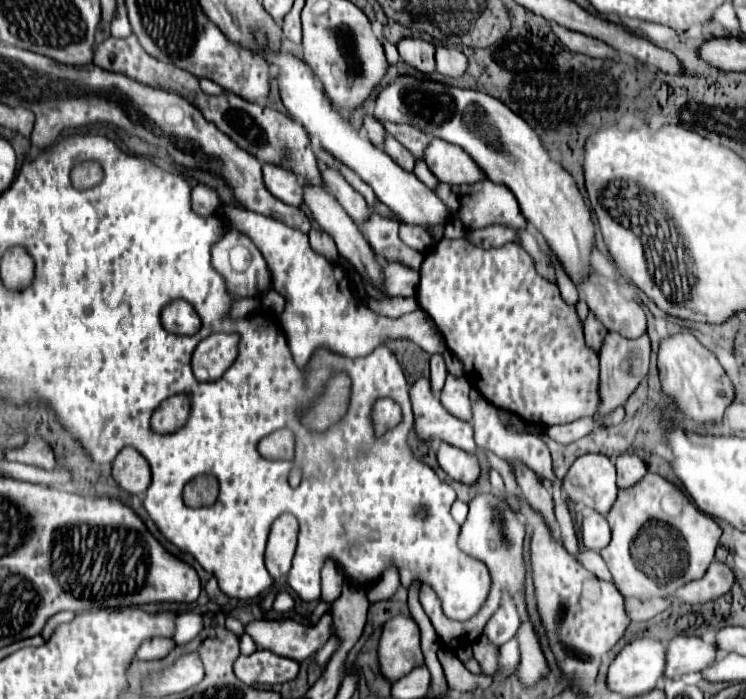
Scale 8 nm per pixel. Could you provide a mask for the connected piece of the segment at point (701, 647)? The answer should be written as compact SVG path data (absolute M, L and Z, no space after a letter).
M678 635L666 645L666 669L664 677L702 671L716 659L716 645L706 643L700 637Z

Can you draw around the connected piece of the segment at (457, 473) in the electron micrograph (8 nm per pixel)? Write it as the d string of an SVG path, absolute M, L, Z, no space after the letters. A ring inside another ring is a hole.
M440 443L438 463L454 481L474 485L480 477L480 465L478 465L476 455L456 449L448 443Z

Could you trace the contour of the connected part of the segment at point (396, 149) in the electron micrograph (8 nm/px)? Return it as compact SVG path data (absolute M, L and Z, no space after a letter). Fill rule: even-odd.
M386 137L386 143L384 143L384 151L394 159L394 161L398 161L398 165L402 165L402 169L406 169L406 171L412 171L414 169L414 163L416 163L416 159L410 155L410 151L404 147L404 145L400 145L394 137Z

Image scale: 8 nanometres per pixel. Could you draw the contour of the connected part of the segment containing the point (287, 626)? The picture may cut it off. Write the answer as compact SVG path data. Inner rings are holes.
M326 612L314 625L304 625L292 619L260 619L248 623L244 631L260 649L268 649L276 655L302 661L308 655L316 653L318 647L322 647L322 643L329 639L331 623L332 617Z

